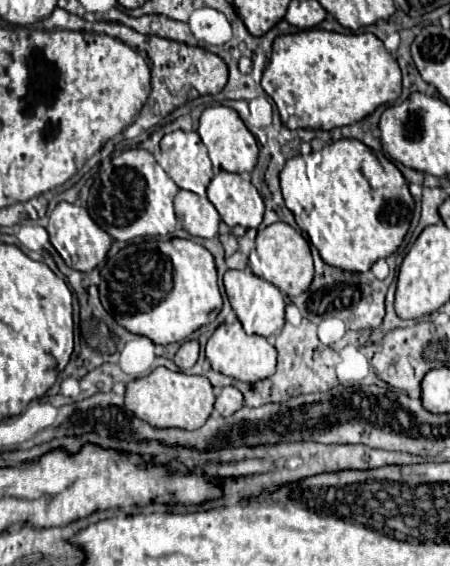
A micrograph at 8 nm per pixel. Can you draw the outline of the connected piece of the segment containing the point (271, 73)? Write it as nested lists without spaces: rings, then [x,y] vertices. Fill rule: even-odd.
[[[315,28],[275,38],[273,56],[269,66],[263,70],[261,86],[273,98],[279,116],[287,128],[333,130],[347,124],[355,124],[369,116],[377,106],[397,100],[401,96],[401,70],[393,54],[389,54],[383,42],[371,32],[337,34]]]

